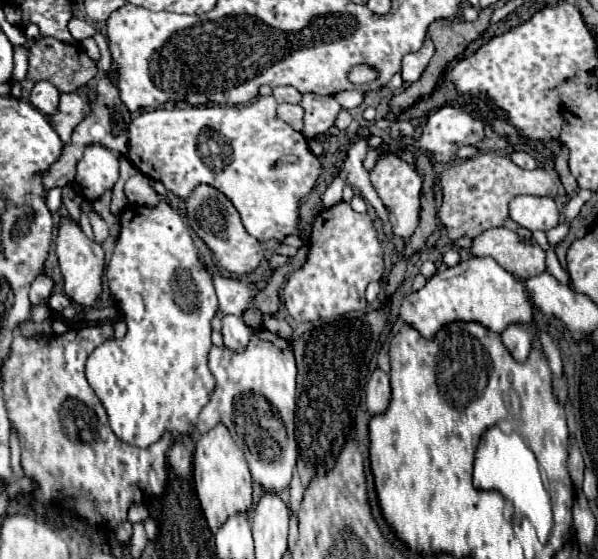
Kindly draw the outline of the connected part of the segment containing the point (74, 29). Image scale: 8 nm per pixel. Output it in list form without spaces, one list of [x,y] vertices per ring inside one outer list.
[[[73,17],[73,19],[69,21],[69,31],[71,31],[71,35],[73,35],[77,41],[83,41],[83,39],[95,35],[95,29],[93,29],[89,23],[85,23],[83,19],[77,19],[77,17]]]

